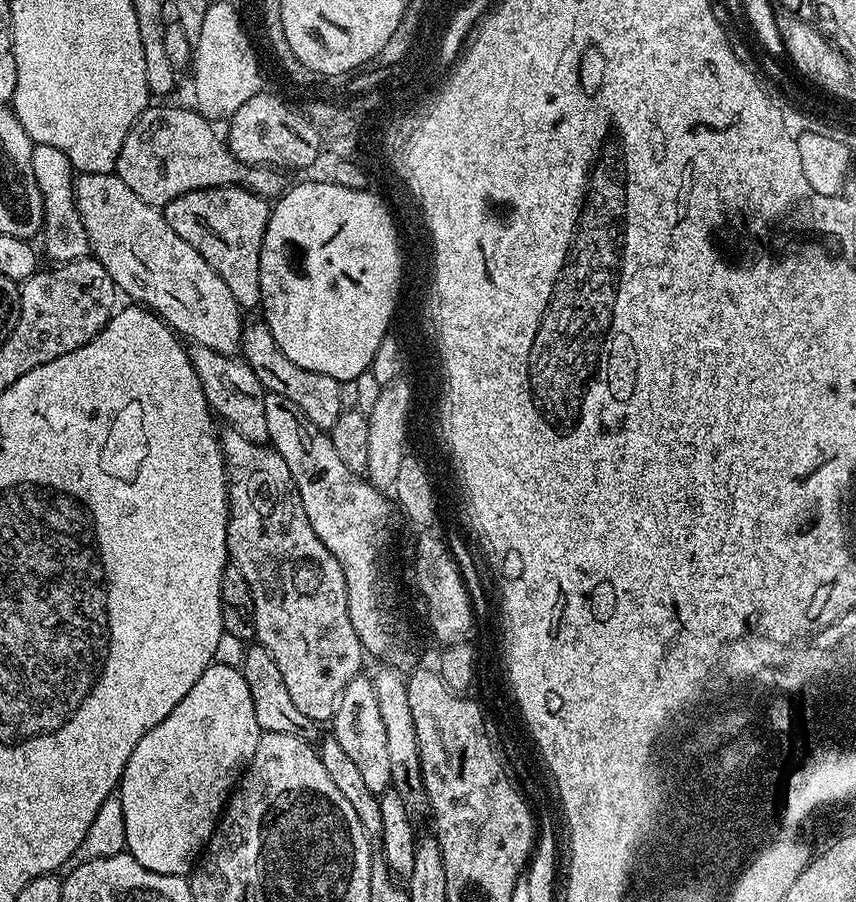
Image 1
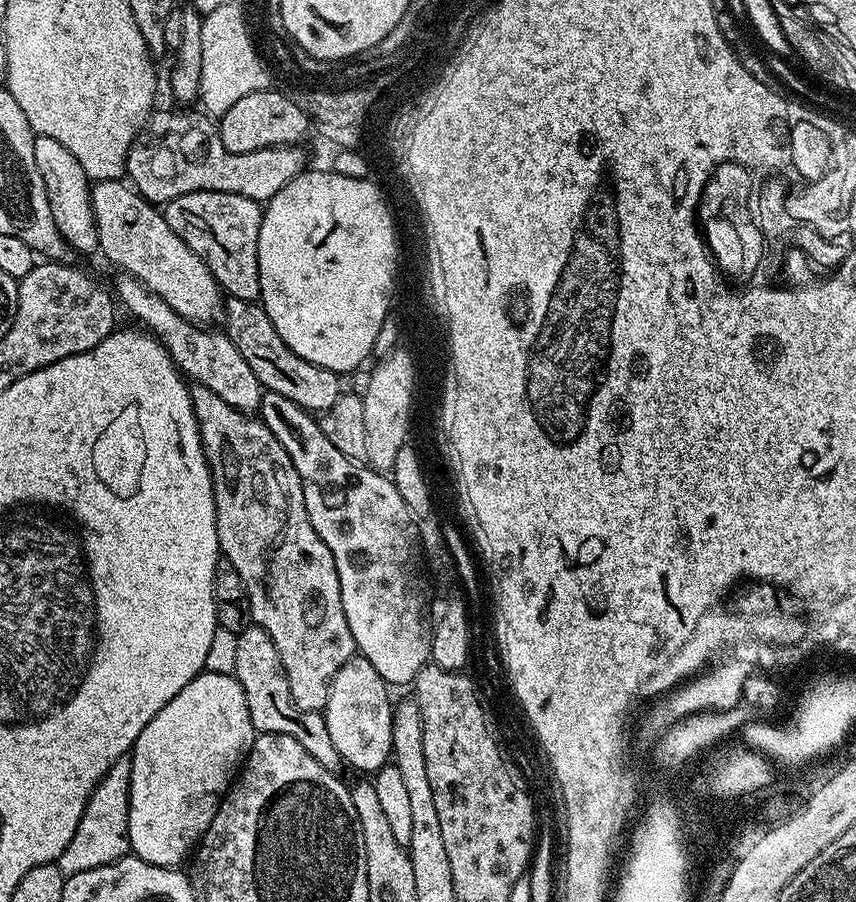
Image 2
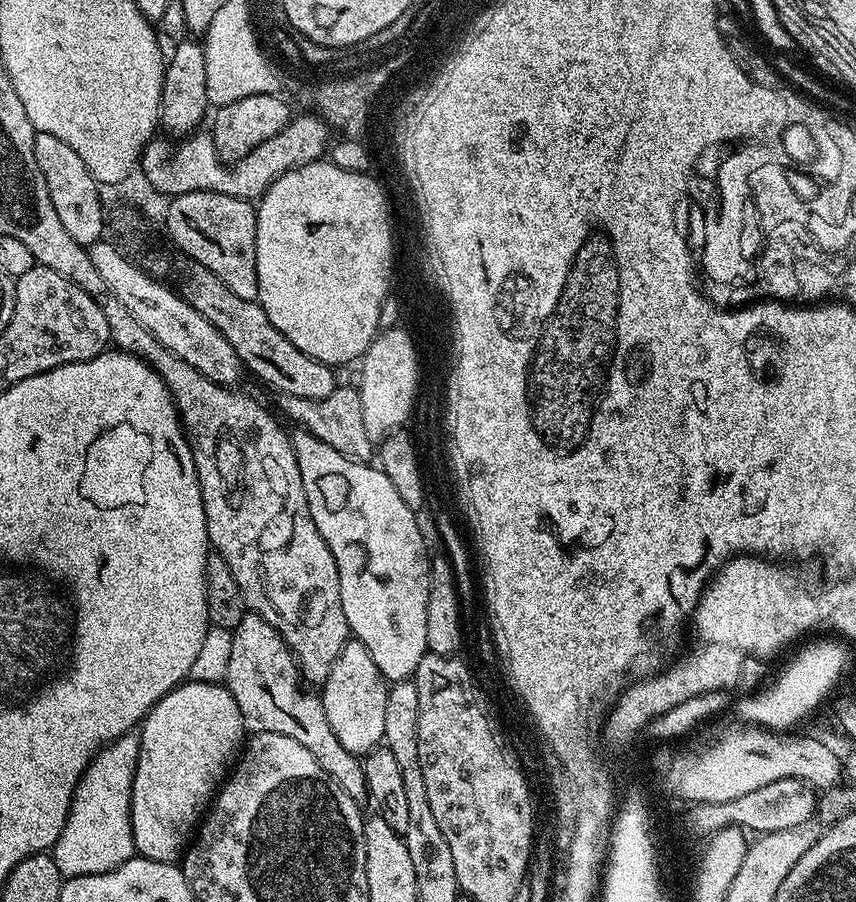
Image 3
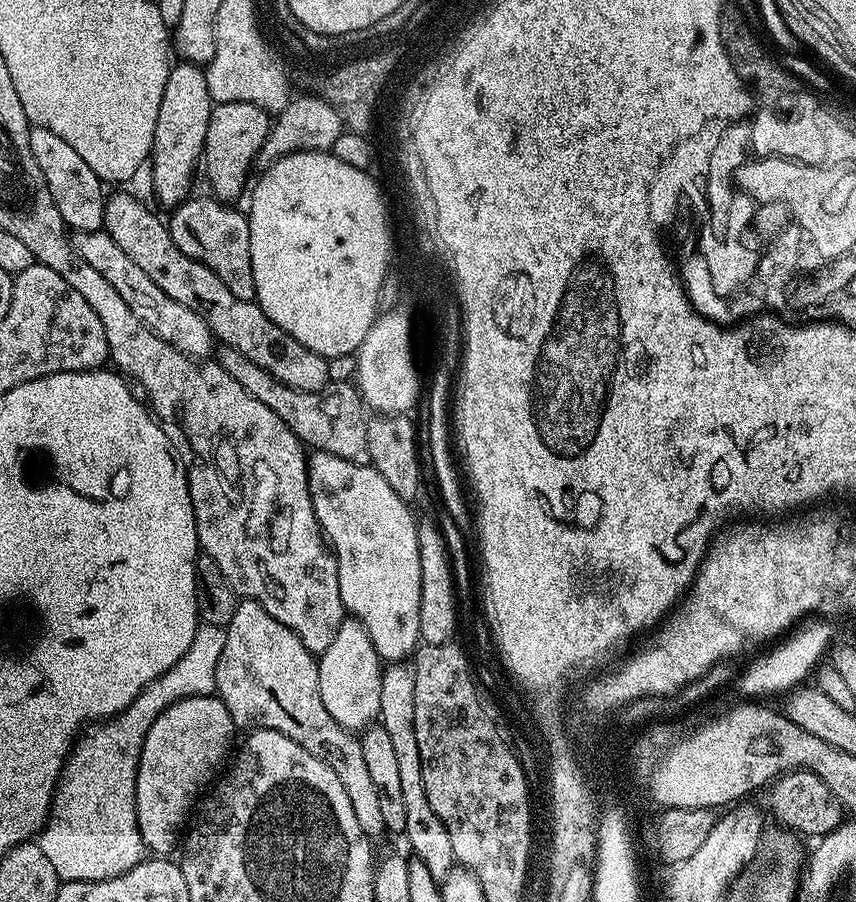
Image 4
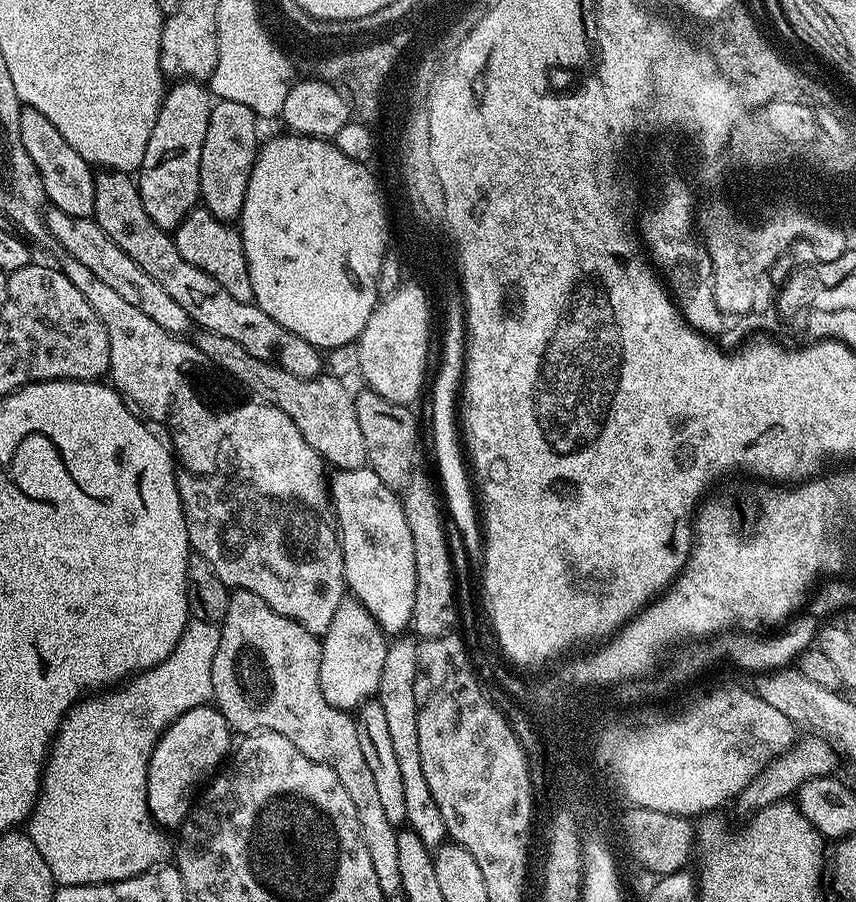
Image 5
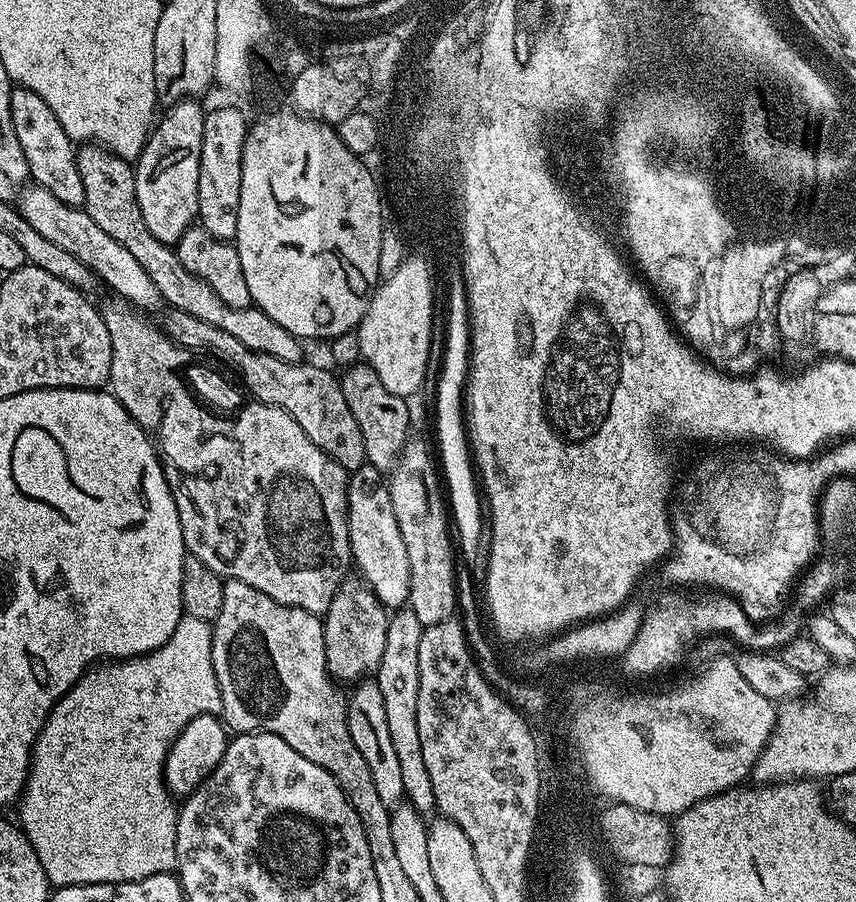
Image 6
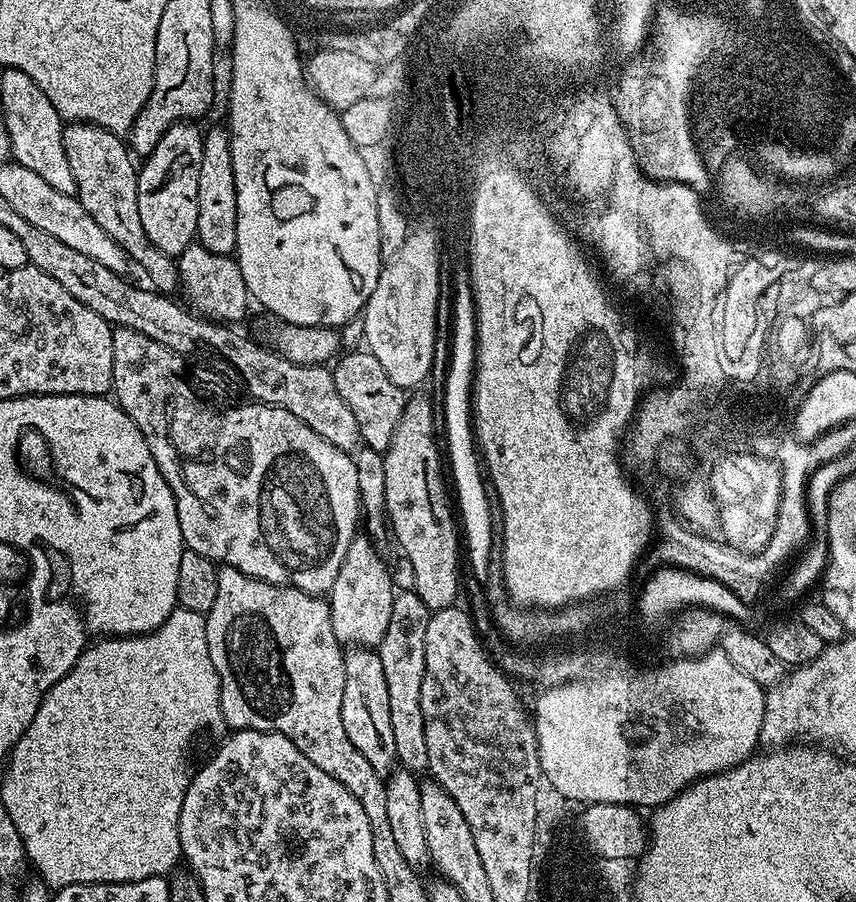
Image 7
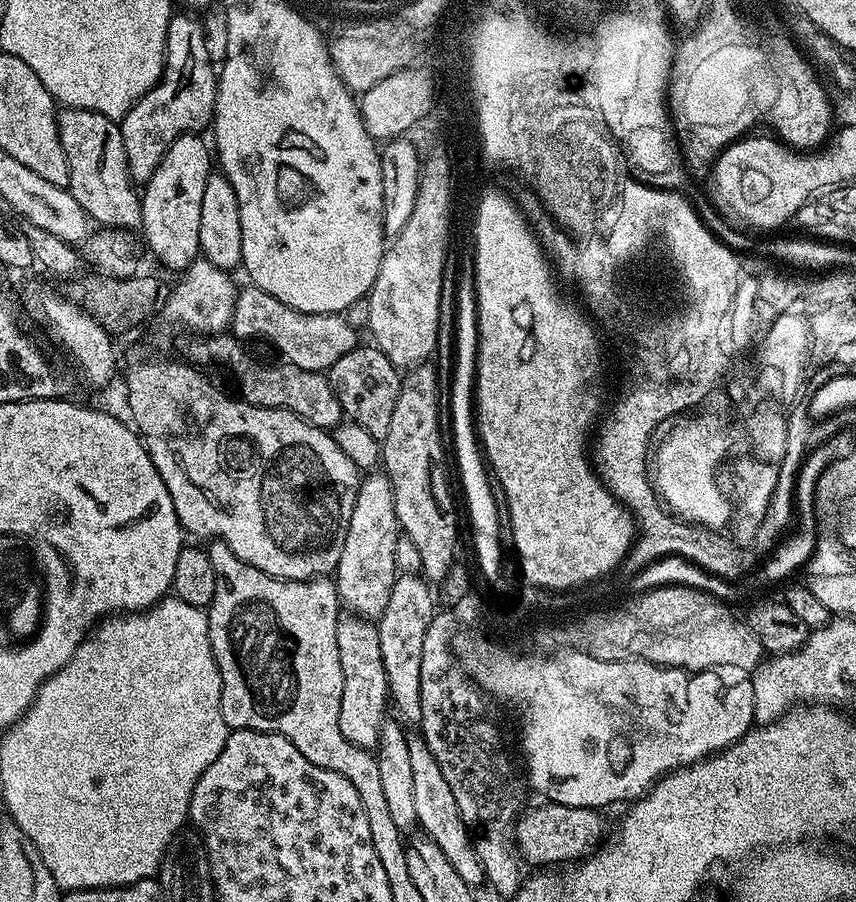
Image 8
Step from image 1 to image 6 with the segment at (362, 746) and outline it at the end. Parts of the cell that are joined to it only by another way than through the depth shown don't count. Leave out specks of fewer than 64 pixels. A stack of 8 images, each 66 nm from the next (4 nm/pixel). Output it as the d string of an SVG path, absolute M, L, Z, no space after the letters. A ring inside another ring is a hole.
M348 578L341 583L323 617L327 666L337 681L354 682L376 670L386 646L389 613L372 589L356 580Z

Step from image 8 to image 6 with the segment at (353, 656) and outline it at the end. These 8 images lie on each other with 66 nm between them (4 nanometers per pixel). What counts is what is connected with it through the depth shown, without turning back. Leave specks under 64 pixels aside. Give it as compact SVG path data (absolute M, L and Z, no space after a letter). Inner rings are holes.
M364 678L355 685L357 687L346 700L348 710L348 729L354 746L358 746L358 754L366 758L366 766L370 766L370 778L374 778L374 787L382 806L390 810L405 803L406 797L402 786L402 769L390 739L390 730L386 723L386 705L382 702L382 690L378 690L375 679Z

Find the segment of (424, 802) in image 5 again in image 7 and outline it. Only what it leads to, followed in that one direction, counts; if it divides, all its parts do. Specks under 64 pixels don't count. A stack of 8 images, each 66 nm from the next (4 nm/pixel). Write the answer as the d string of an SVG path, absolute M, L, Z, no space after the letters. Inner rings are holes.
M414 590L393 595L389 625L386 634L376 646L390 697L390 727L394 729L394 750L401 769L413 774L428 767L426 734L422 718L422 677L425 673L426 628L430 610Z

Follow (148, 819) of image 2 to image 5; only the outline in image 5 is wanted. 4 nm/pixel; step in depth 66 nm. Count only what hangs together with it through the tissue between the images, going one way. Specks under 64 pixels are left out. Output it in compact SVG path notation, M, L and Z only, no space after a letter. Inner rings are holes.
M215 706L186 710L162 733L150 754L146 778L148 809L161 828L179 829L188 817L206 778L211 777L225 763L233 744L234 733L220 709Z

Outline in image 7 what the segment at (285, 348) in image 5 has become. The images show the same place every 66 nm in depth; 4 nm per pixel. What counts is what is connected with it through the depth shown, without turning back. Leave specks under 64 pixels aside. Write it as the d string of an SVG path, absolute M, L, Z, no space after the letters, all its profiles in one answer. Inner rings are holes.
M72 122L65 127L66 162L70 162L70 171L74 174L75 197L86 214L90 214L90 218L94 218L94 222L98 222L98 226L102 226L102 230L106 230L106 234L124 248L129 261L148 275L147 283L155 291L175 293L180 288L177 261L155 248L150 238L146 238L146 230L142 230L142 218L138 218L138 164L129 145L120 140L123 139L117 133L97 124Z

